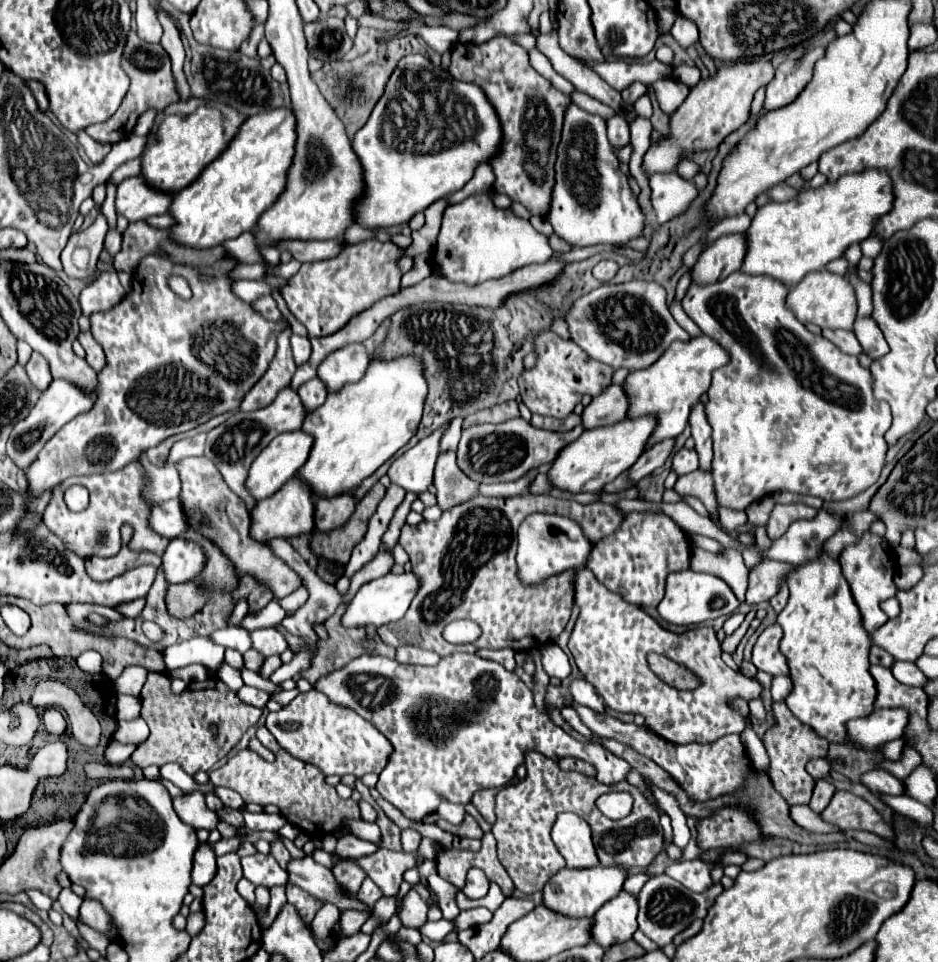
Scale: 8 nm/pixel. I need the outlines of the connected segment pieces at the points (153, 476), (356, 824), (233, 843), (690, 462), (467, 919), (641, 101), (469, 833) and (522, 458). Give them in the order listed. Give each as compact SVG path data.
M142 454L138 460L144 464L148 478L150 478L148 488L146 488L146 496L152 504L160 504L160 502L166 502L166 498L180 496L182 484L180 484L178 470L174 468L174 464L170 470L162 470L162 468L156 468L154 464L150 464L146 454Z
M344 820L344 826L358 838L368 840L368 842L378 842L380 840L380 828L376 824L368 824L364 820Z
M237 836L231 838L222 838L216 843L209 844L216 856L222 856L228 853L236 852L240 846L240 839Z
M680 448L674 458L672 458L672 470L678 474L678 476L684 476L684 474L690 474L694 470L698 470L698 454L694 450L688 450L688 448Z
M472 908L472 910L464 910L460 912L460 916L454 920L456 922L456 932L472 928L472 926L480 926L486 924L492 918L492 912L488 908Z
M648 94L646 96L642 96L642 98L638 98L636 100L636 104L634 104L634 108L636 108L636 112L638 112L638 116L640 118L650 118L652 116L652 104L650 104L650 98L648 98Z
M466 814L466 818L462 820L462 824L458 824L458 826L454 826L454 824L450 824L450 822L446 822L446 820L438 820L436 822L442 830L448 830L448 832L452 832L452 834L458 834L458 836L466 836L466 838L474 838L474 828L476 828L476 820L470 816L470 814Z
M516 418L502 424L480 424L462 430L462 440L458 444L458 466L460 470L478 484L496 484L518 480L532 468L540 464L550 464L558 450L574 442L584 432L584 426L576 426L570 432L548 432L532 428L526 420Z

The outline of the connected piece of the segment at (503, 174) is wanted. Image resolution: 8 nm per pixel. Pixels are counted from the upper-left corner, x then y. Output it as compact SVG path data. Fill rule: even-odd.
M504 36L476 46L456 44L452 48L450 74L456 80L478 84L486 92L502 122L502 150L490 160L496 174L492 190L496 190L496 194L510 196L536 216L546 216L554 186L556 148L560 142L566 106L572 104L570 96L556 90L530 66L528 50Z

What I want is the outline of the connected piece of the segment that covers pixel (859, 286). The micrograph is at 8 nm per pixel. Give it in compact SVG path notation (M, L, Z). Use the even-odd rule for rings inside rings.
M848 272L848 280L854 284L856 298L858 298L858 318L866 318L872 312L872 296L870 296L870 286L858 280L852 272Z

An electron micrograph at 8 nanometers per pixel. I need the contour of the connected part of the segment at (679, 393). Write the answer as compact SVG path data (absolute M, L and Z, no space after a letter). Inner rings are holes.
M700 334L696 338L690 338L688 342L672 342L670 348L660 356L660 360L650 368L630 372L630 376L624 380L626 394L630 398L628 418L634 418L638 414L658 416L658 426L648 442L648 448L658 440L682 434L688 424L692 406L698 404L702 394L706 394L710 388L712 372L726 366L726 362L730 362L730 352L718 346L718 342L712 342L710 336Z

